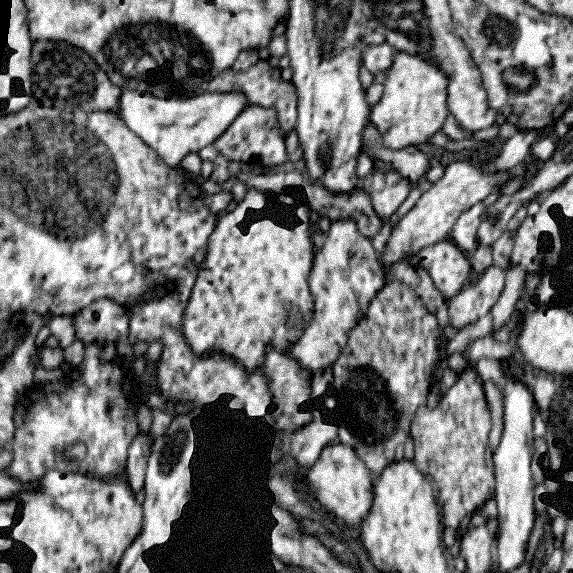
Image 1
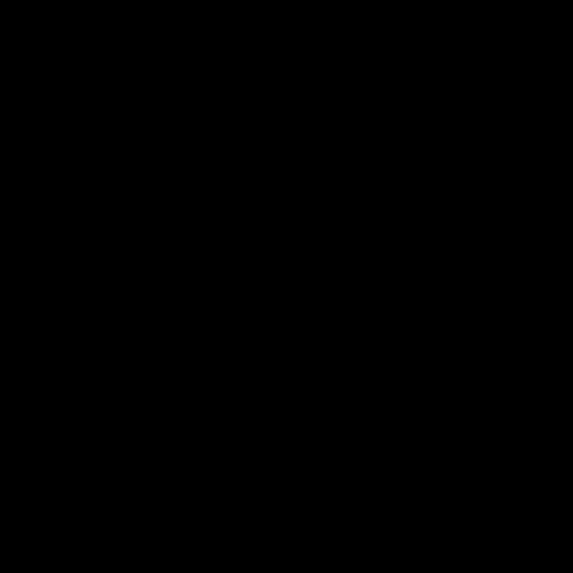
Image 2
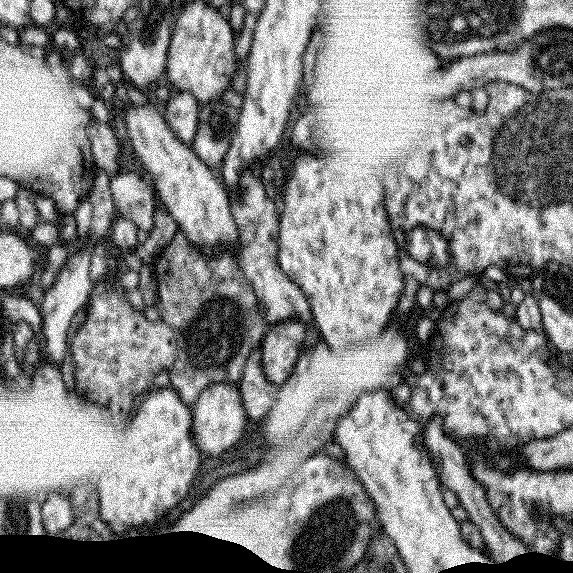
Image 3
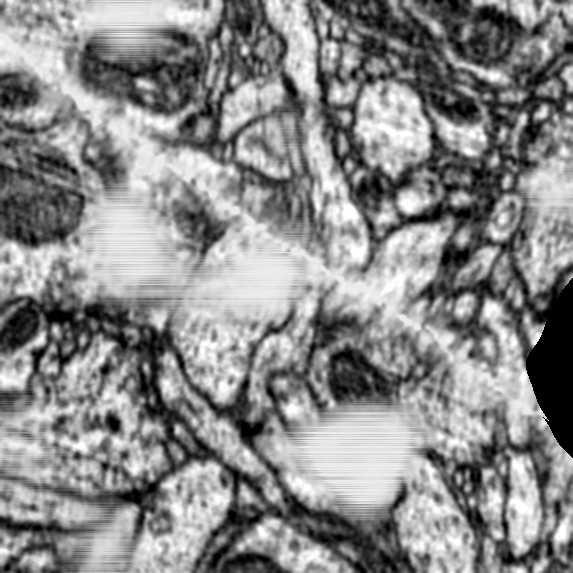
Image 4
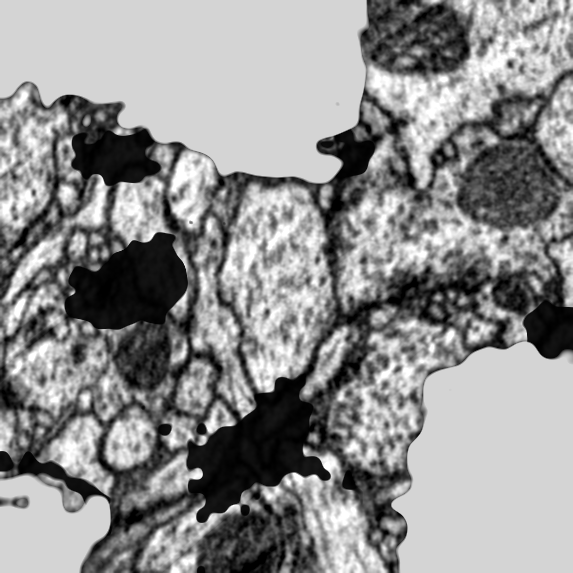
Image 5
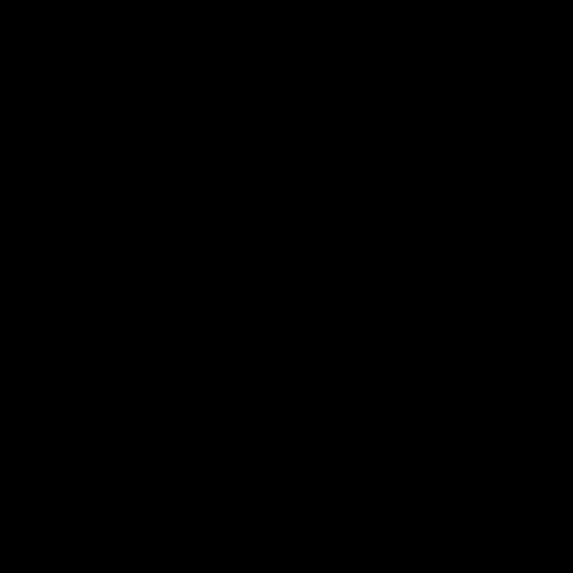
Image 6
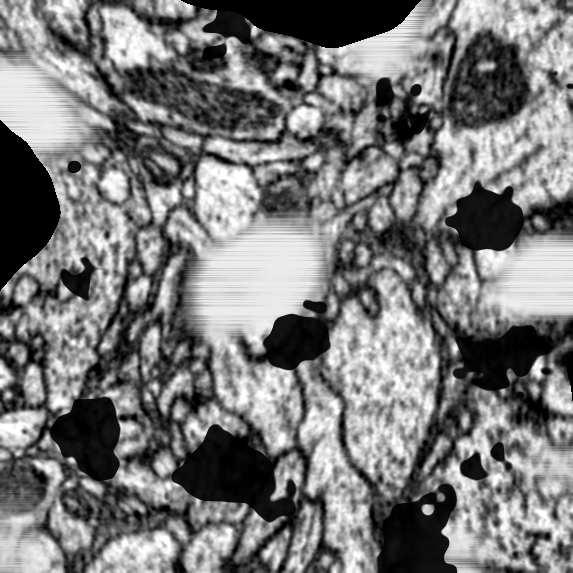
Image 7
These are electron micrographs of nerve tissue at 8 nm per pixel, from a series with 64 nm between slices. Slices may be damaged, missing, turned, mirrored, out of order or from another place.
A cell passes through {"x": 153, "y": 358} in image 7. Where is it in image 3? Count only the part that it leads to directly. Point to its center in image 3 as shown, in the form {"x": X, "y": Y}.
{"x": 125, "y": 234}

